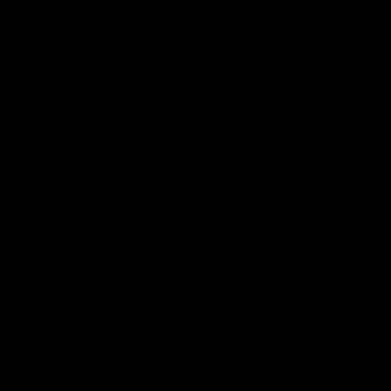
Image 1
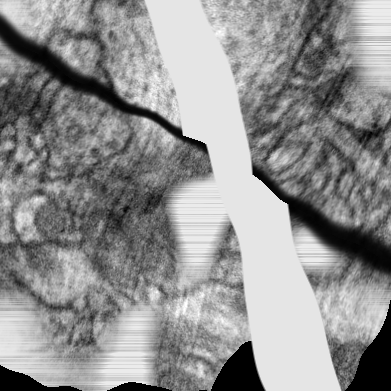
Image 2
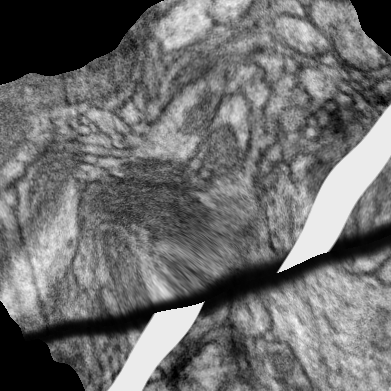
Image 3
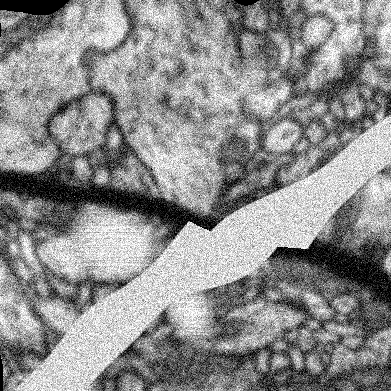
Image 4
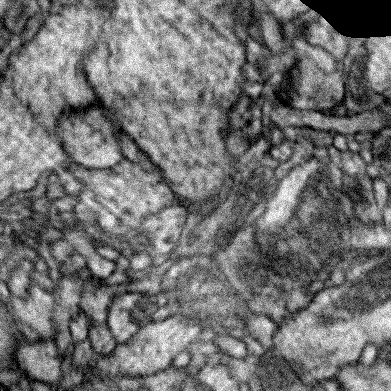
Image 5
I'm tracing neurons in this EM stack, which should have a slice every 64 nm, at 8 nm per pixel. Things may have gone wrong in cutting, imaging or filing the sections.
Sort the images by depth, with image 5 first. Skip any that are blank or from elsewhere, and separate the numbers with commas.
5, 2, 3, 4

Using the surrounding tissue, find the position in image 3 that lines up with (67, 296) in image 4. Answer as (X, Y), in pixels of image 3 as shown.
(297, 54)

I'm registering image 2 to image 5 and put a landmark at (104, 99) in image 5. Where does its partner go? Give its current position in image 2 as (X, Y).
(99, 34)

